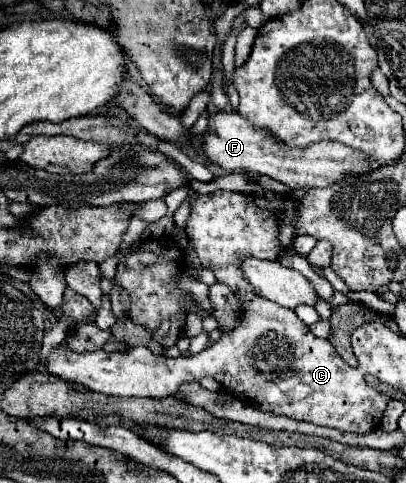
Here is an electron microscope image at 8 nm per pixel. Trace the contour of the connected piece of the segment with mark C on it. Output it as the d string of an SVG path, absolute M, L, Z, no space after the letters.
M268 299L248 301L238 327L226 331L214 345L194 357L172 359L154 355L148 347L132 347L126 353L108 353L102 349L74 353L56 347L52 349L46 367L52 375L78 381L92 391L114 397L164 399L178 395L180 387L186 383L212 377L230 395L258 411L358 435L378 429L388 403L386 395L366 385L360 369L342 361L328 339L318 339L292 309L284 309Z

